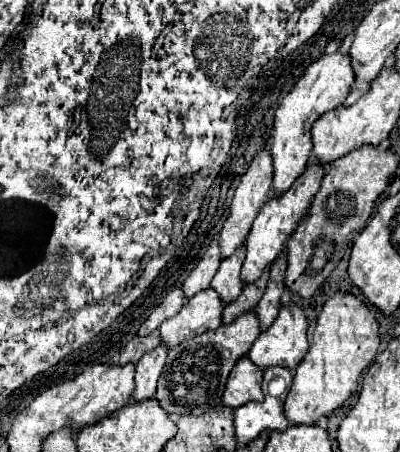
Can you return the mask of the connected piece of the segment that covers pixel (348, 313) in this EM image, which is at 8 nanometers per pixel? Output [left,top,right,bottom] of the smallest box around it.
[284,293,378,425]

